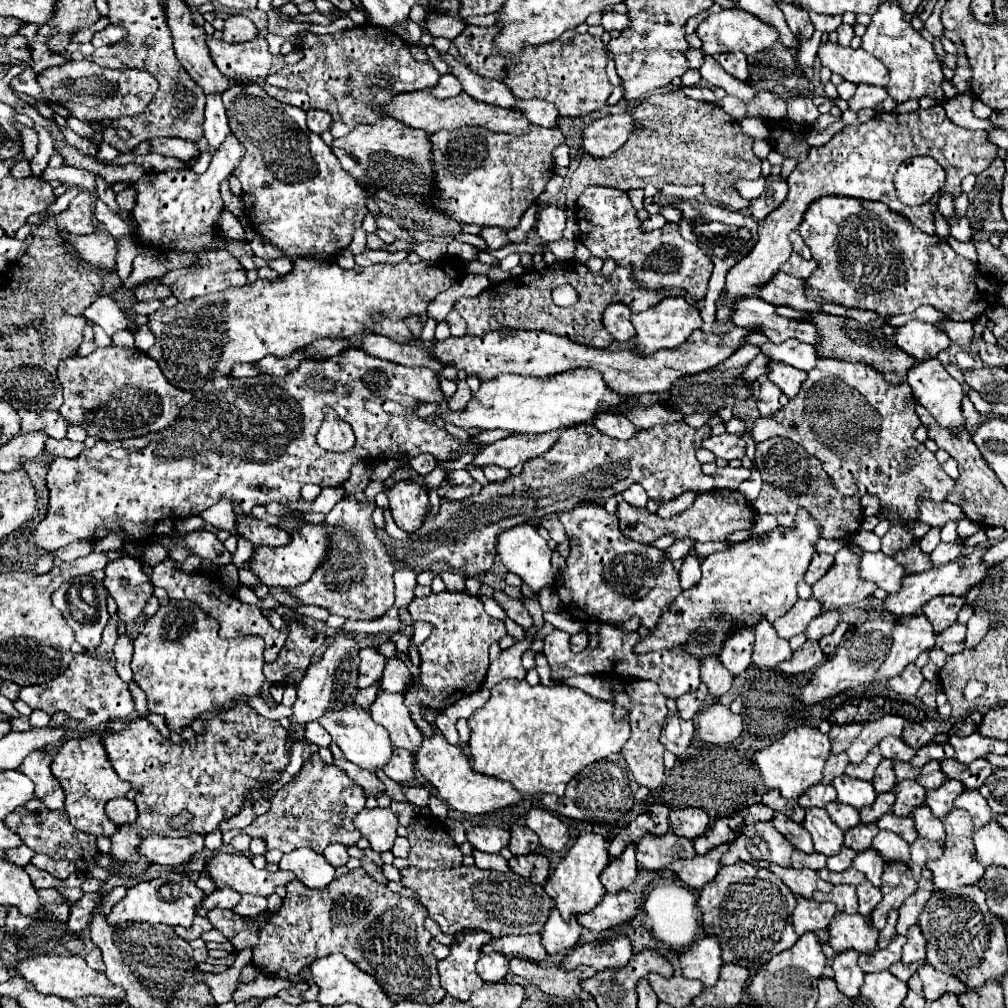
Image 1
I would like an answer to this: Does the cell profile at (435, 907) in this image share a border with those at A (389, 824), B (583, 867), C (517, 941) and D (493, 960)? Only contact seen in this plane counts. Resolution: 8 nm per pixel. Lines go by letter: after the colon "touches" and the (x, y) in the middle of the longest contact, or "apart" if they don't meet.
A: apart
B: touches (549, 895)
C: touches (517, 934)
D: apart

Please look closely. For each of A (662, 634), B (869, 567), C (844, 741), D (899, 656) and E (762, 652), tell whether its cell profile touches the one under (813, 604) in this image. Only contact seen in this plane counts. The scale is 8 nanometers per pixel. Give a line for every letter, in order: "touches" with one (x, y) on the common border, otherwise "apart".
A: touches (786, 612)
B: apart
C: apart
D: apart
E: touches (779, 634)

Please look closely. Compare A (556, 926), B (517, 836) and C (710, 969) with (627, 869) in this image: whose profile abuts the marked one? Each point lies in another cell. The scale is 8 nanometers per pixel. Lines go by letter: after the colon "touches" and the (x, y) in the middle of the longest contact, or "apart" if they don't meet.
A: apart
B: apart
C: apart

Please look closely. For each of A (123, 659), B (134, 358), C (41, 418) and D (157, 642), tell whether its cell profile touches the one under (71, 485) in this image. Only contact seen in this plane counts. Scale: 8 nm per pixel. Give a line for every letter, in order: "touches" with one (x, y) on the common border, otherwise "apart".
A: apart
B: touches (149, 432)
C: apart
D: apart

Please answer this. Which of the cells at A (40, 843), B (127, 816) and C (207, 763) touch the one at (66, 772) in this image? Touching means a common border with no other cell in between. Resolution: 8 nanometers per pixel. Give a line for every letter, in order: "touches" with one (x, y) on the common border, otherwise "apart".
A: touches (78, 828)
B: touches (107, 815)
C: touches (108, 756)

